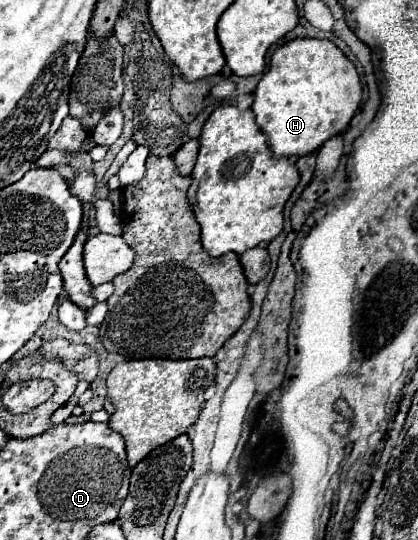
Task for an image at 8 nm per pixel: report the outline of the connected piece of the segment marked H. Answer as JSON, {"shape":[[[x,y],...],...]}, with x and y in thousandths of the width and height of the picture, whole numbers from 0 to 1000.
{"shape":[[[699,72],[670,83],[651,106],[646,124],[608,165],[603,206],[612,213],[612,228],[622,243],[641,254],[641,272],[656,291],[689,291],[699,302],[718,287],[742,287],[761,280],[785,257],[813,250],[828,231],[842,224],[852,206],[866,194],[866,154],[847,117],[794,80],[780,72]]]}

